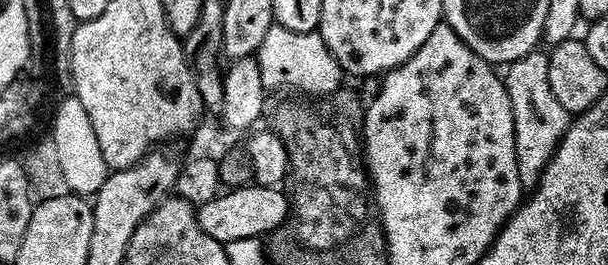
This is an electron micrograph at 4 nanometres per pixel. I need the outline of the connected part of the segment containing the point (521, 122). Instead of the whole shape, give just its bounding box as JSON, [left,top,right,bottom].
[503,50,573,191]

